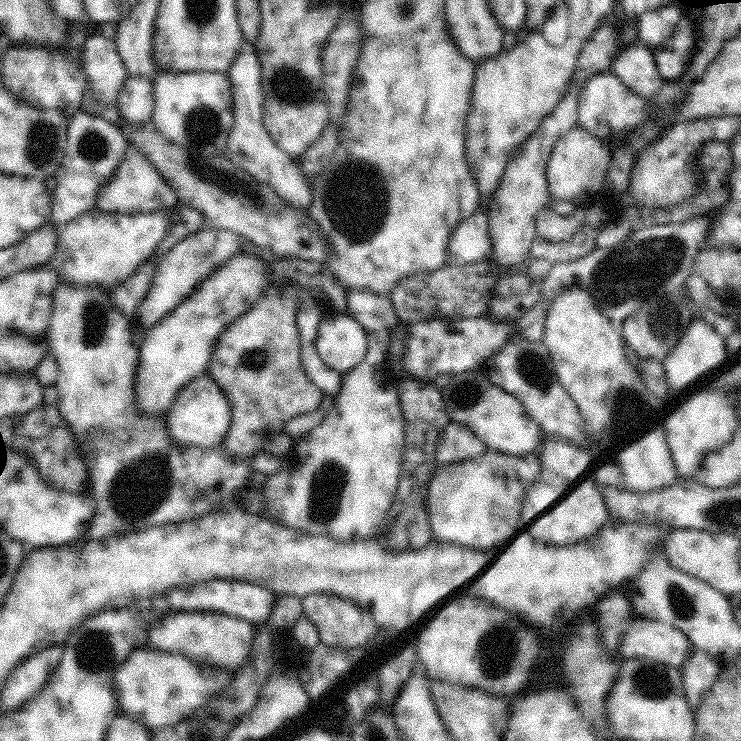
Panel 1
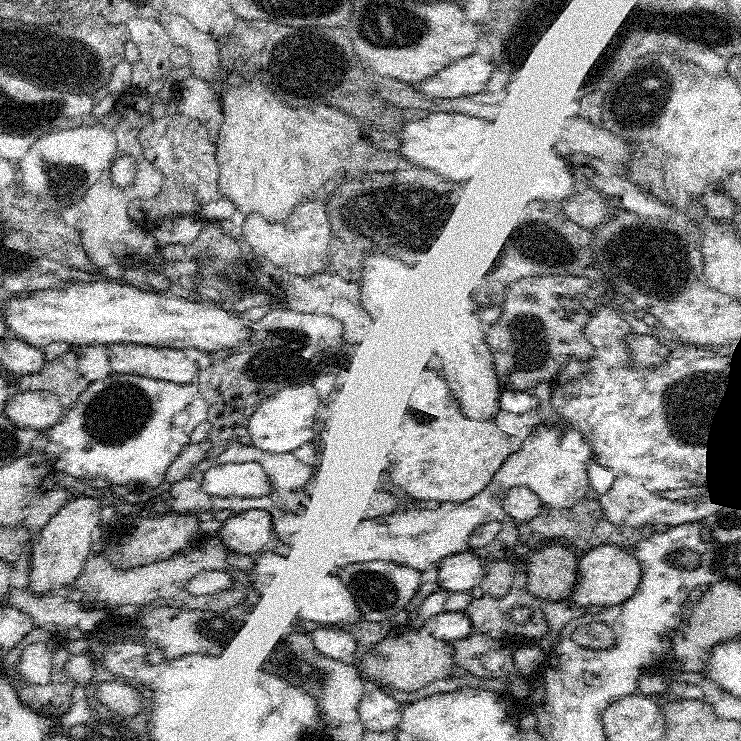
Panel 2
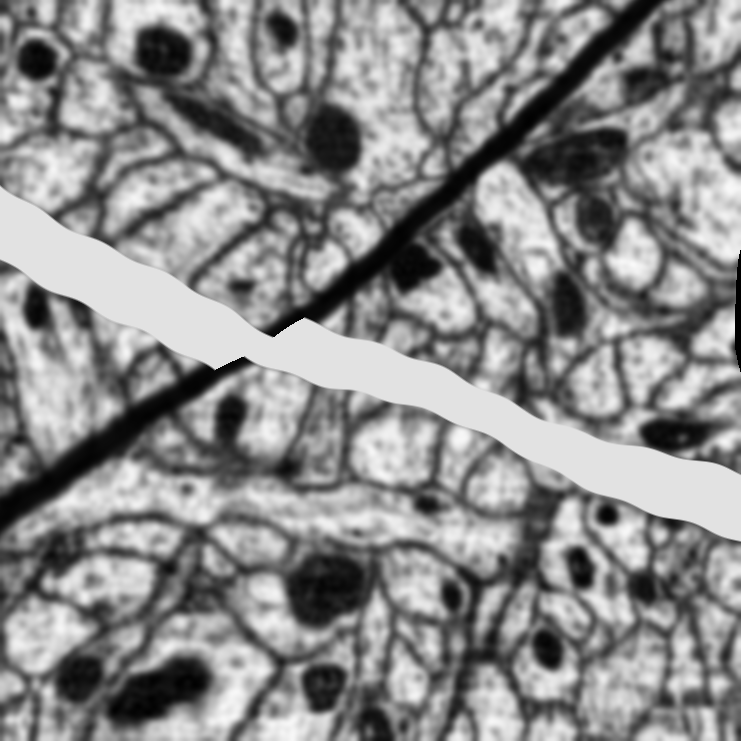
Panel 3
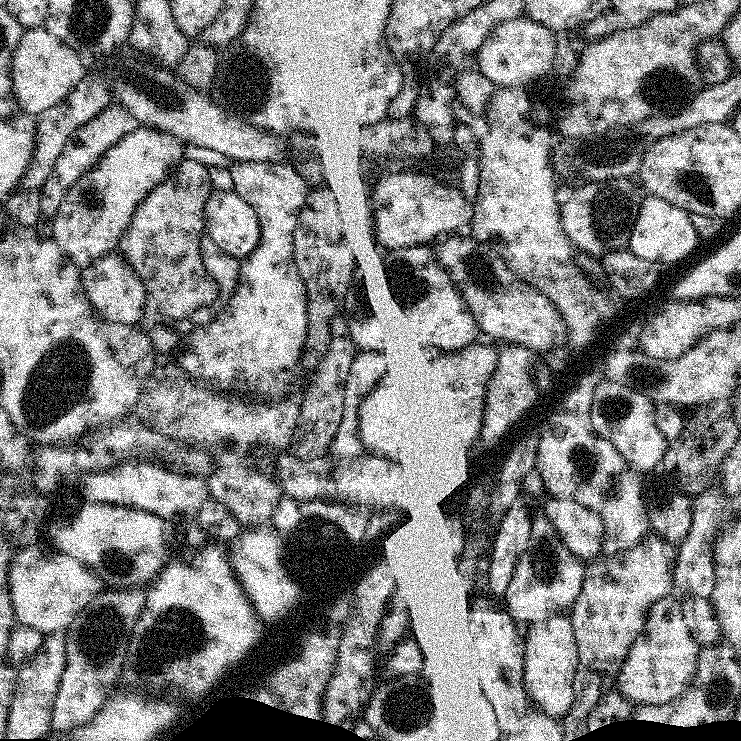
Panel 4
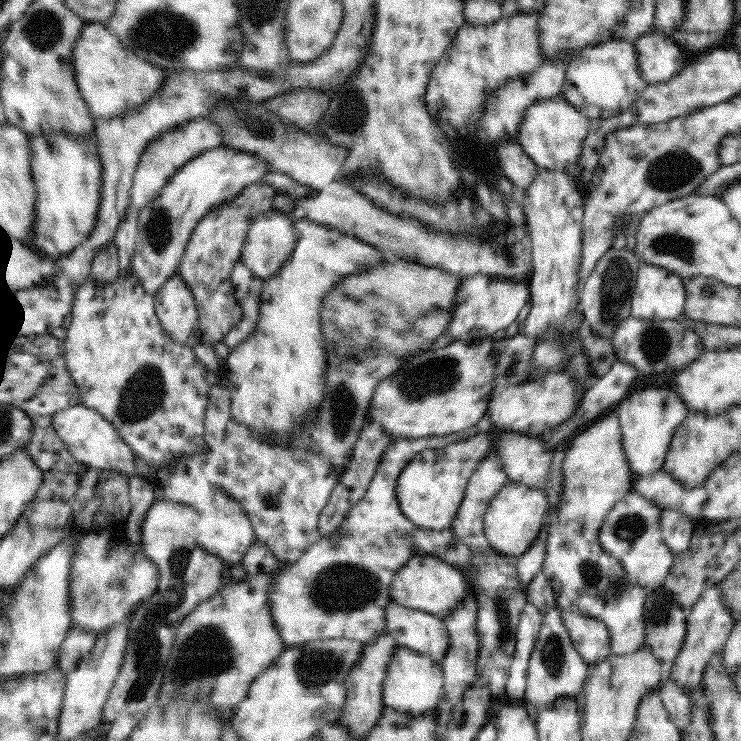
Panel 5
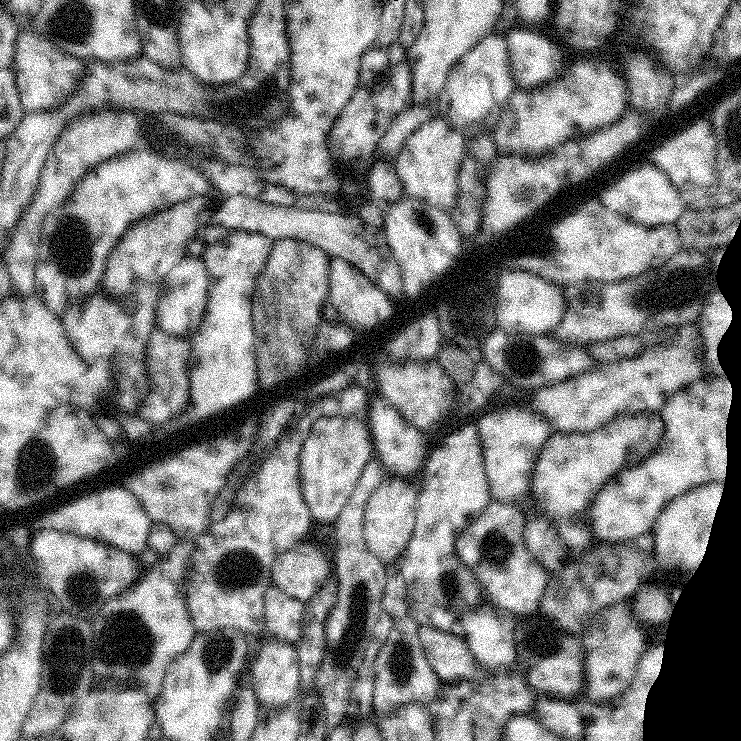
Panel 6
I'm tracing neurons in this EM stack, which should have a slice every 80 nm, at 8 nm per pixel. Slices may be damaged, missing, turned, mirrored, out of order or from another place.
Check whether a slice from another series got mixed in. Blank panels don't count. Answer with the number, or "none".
2

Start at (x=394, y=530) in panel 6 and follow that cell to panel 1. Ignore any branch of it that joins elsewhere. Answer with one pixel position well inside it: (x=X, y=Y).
(x=576, y=509)

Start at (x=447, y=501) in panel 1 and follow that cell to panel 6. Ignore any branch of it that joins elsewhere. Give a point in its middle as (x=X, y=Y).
(x=329, y=465)

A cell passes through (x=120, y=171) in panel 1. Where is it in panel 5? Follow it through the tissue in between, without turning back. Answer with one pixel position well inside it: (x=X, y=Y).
(x=109, y=76)

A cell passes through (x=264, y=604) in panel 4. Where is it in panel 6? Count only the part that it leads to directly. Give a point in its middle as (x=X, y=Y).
(x=226, y=586)

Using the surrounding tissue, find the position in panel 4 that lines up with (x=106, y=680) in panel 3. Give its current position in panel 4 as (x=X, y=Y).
(x=121, y=633)

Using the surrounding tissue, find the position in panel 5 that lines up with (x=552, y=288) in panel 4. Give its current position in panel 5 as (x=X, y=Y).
(x=565, y=365)

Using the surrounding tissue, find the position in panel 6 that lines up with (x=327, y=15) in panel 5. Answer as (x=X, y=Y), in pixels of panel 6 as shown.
(x=227, y=49)

